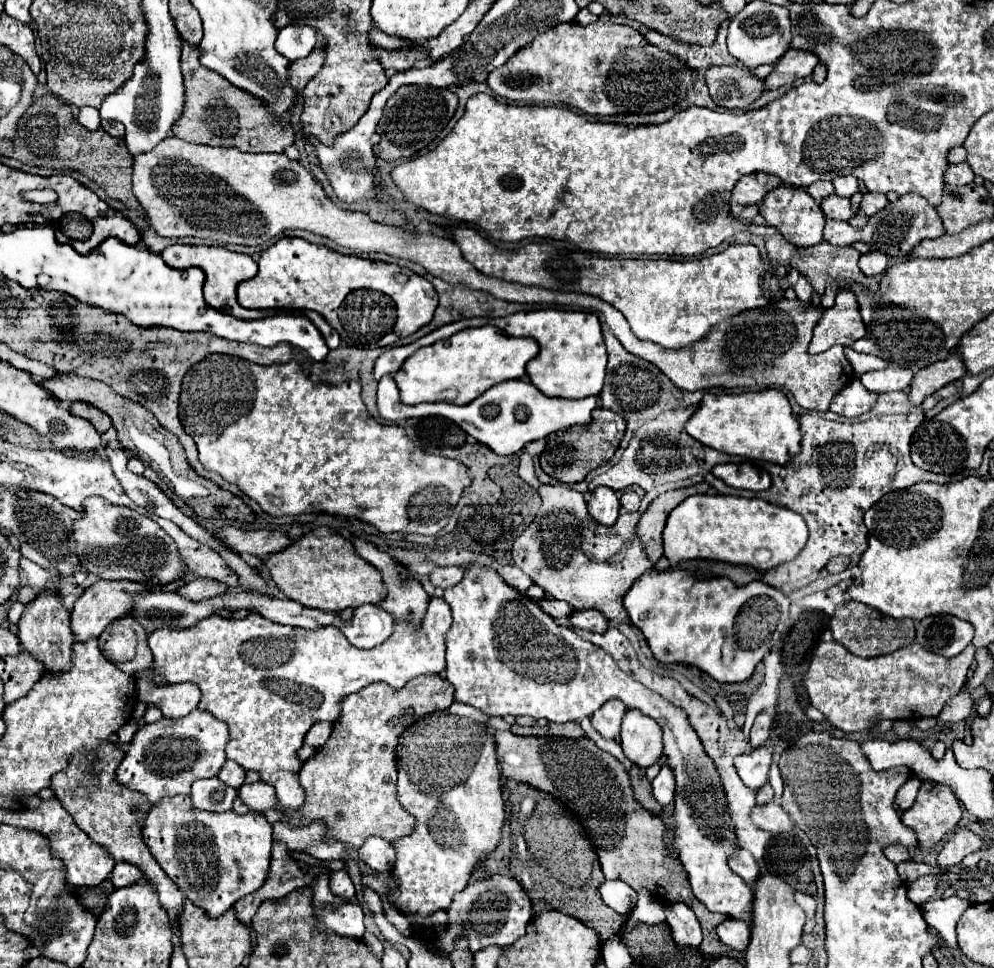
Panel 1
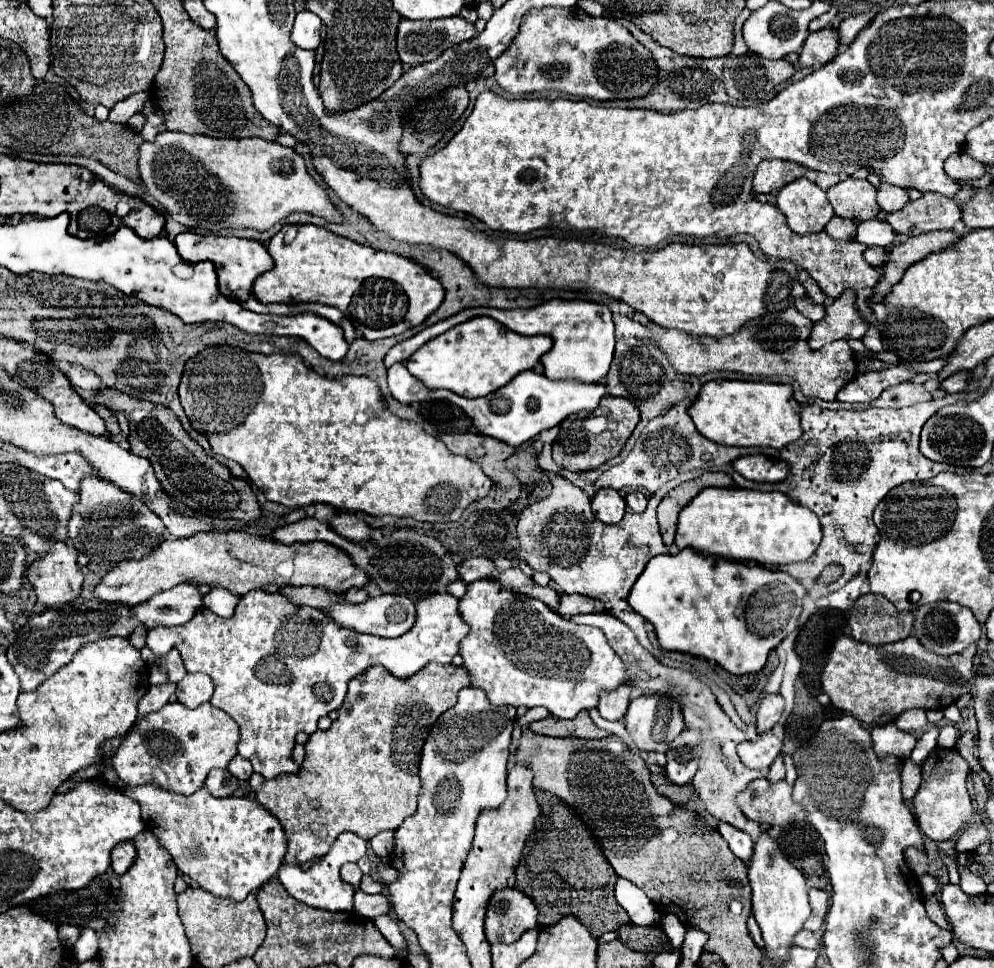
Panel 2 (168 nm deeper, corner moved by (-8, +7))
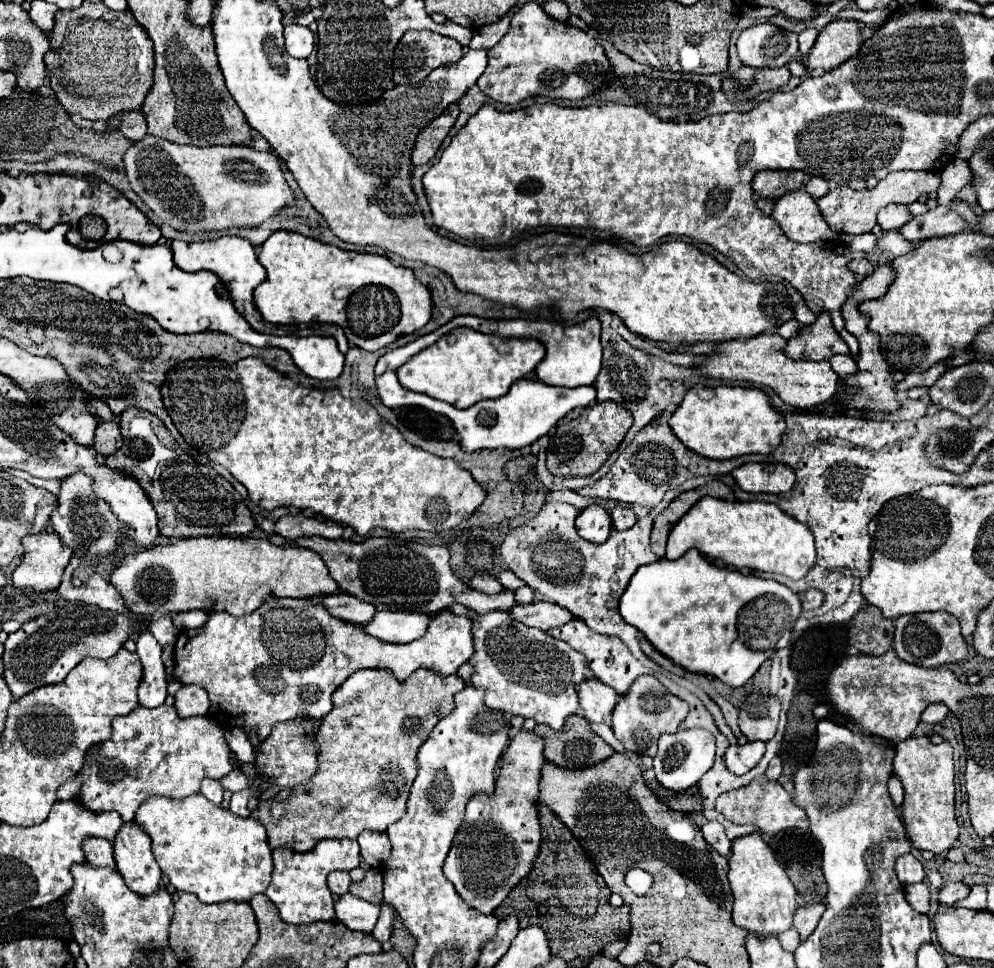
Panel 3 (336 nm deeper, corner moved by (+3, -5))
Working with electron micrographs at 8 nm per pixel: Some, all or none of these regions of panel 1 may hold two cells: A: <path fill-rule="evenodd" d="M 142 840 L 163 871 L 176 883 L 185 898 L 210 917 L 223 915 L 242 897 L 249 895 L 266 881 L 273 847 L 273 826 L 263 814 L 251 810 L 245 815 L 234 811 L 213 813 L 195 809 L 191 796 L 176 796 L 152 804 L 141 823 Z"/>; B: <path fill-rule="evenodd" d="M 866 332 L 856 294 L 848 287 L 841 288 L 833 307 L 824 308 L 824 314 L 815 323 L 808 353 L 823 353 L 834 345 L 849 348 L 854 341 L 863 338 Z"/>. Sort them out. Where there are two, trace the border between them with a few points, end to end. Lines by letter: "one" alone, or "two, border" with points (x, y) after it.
A: one
B: one

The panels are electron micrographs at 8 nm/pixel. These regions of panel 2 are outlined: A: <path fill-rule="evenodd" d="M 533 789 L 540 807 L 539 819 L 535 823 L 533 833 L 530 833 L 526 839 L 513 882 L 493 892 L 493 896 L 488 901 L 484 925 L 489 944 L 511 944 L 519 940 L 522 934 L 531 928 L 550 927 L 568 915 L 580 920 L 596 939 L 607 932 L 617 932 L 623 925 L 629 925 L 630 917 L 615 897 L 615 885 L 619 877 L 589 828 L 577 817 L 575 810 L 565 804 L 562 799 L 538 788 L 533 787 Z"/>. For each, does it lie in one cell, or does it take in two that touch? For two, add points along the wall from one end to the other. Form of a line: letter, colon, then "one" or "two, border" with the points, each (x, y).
A: two, border (511, 883), (533, 901), (537, 908), (536, 921), (538, 925)

